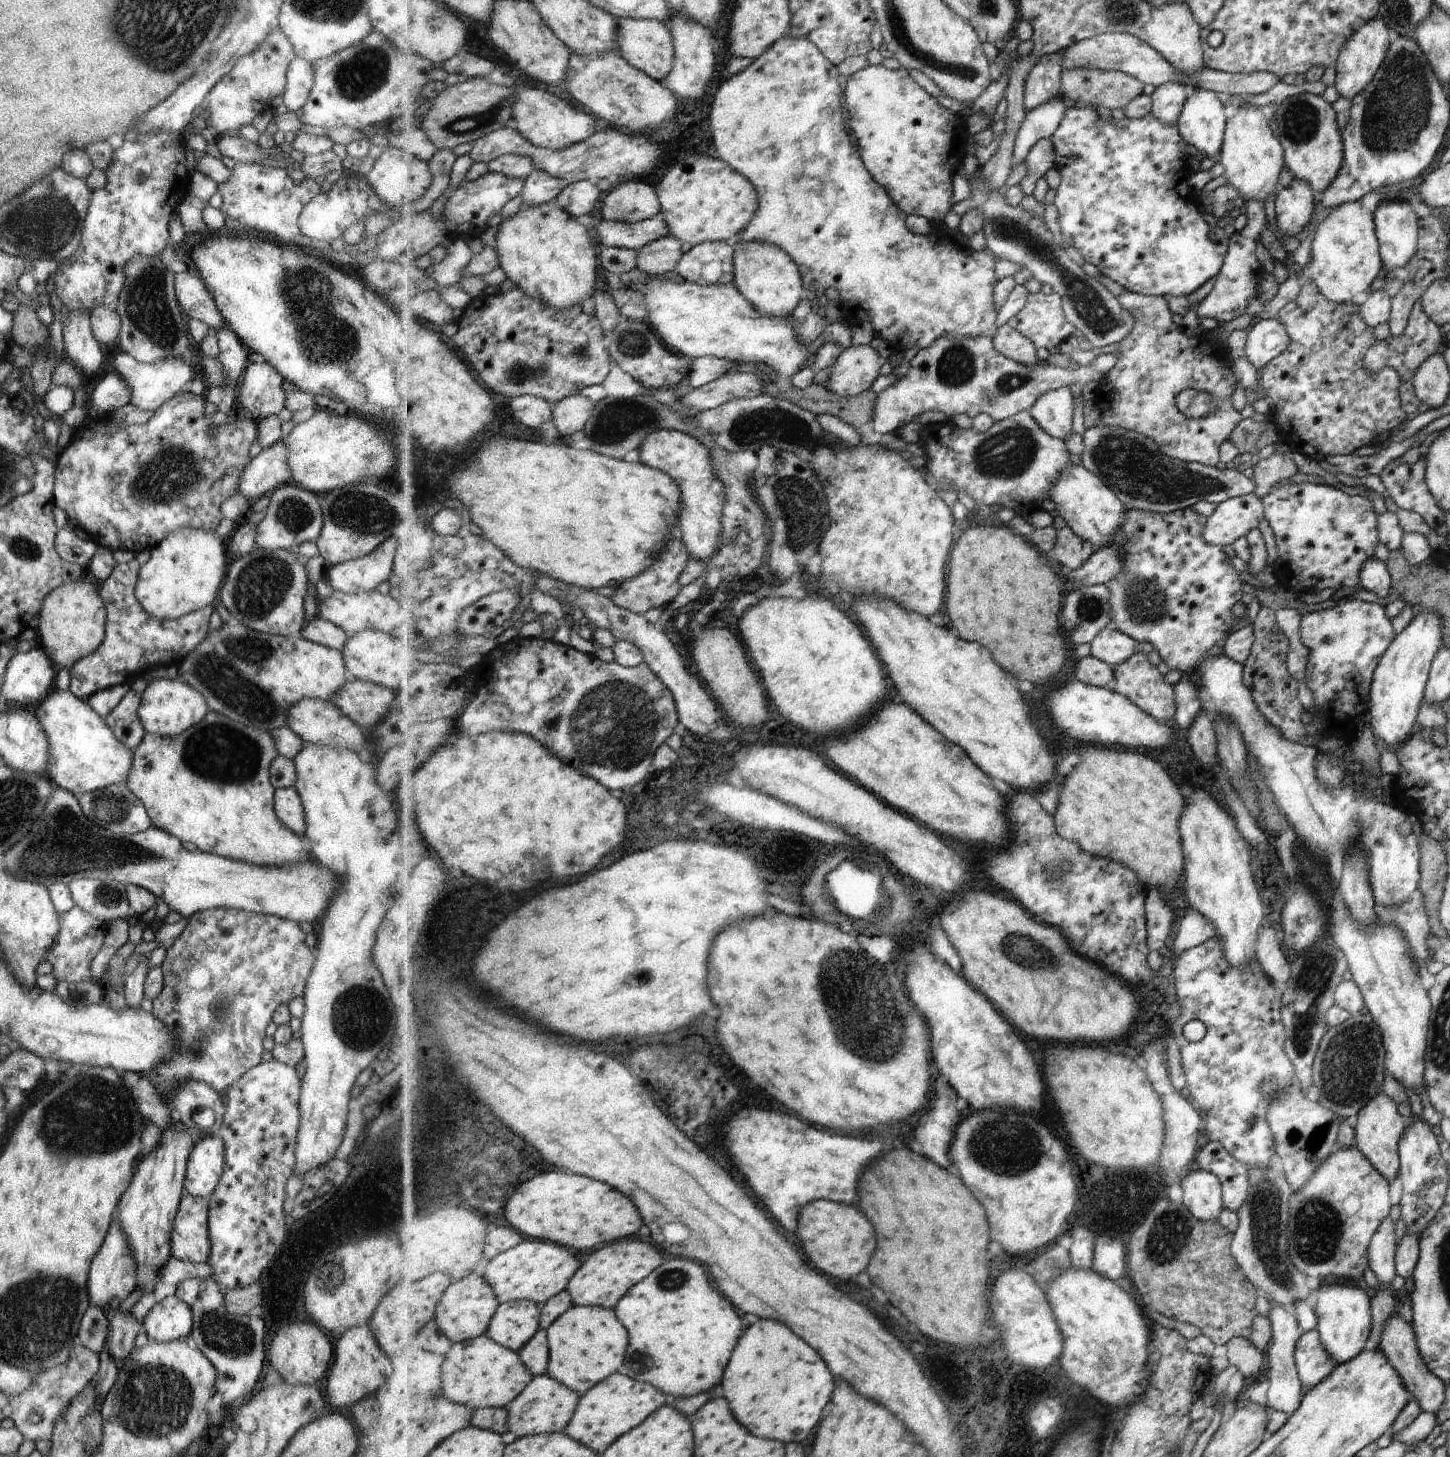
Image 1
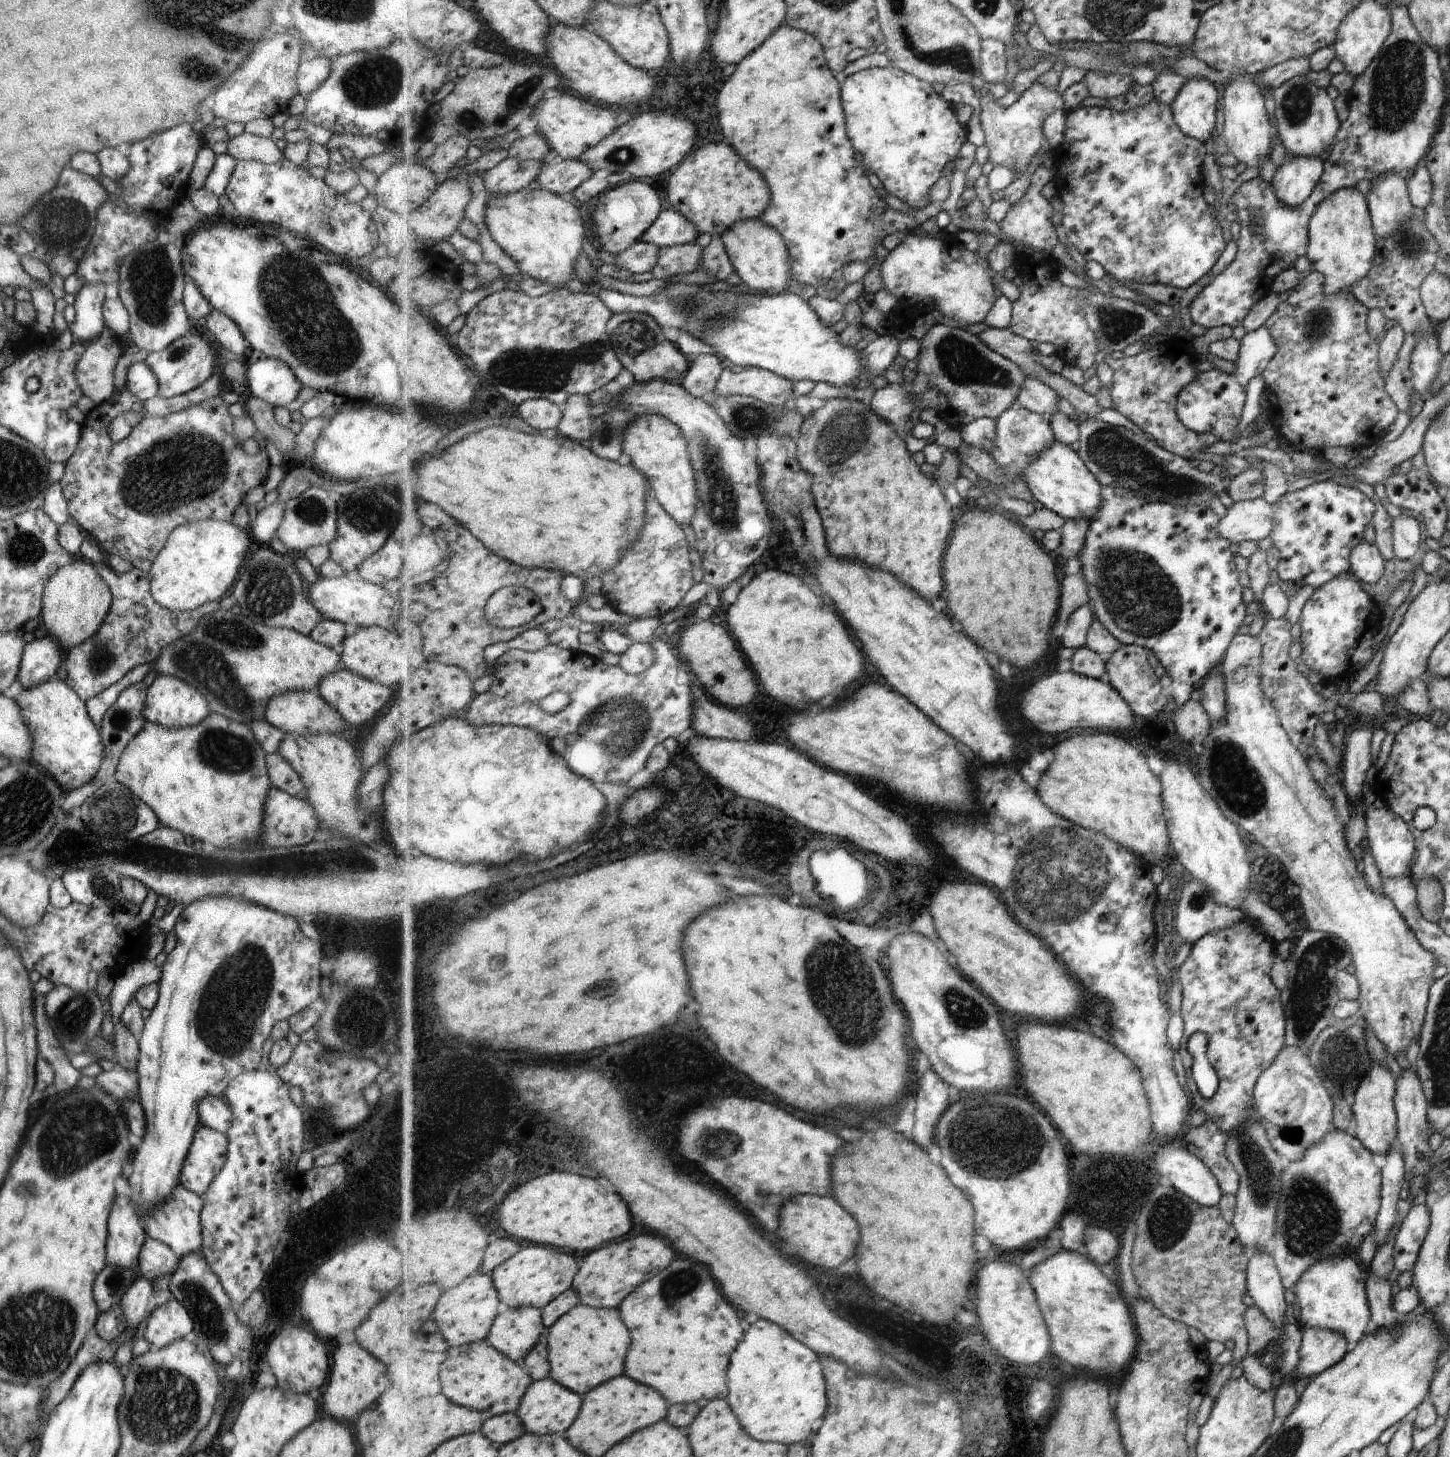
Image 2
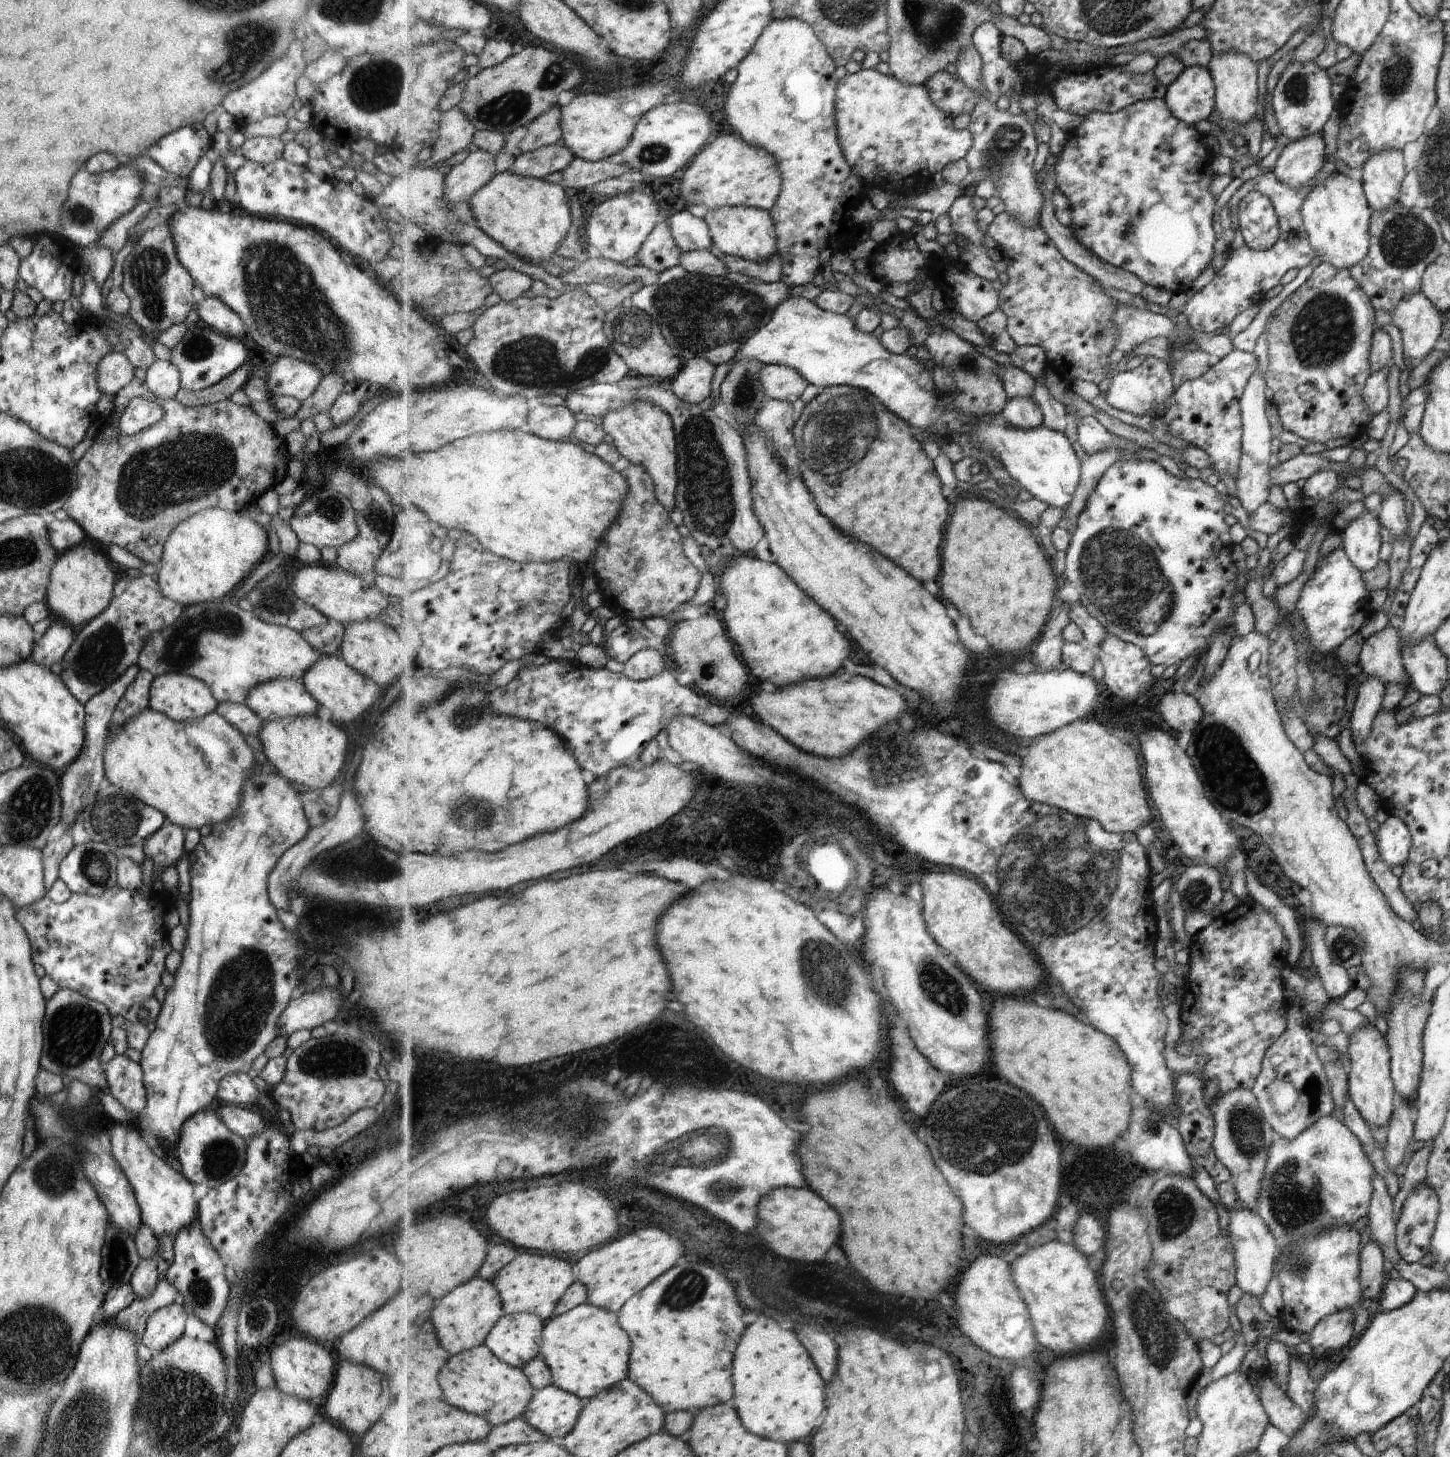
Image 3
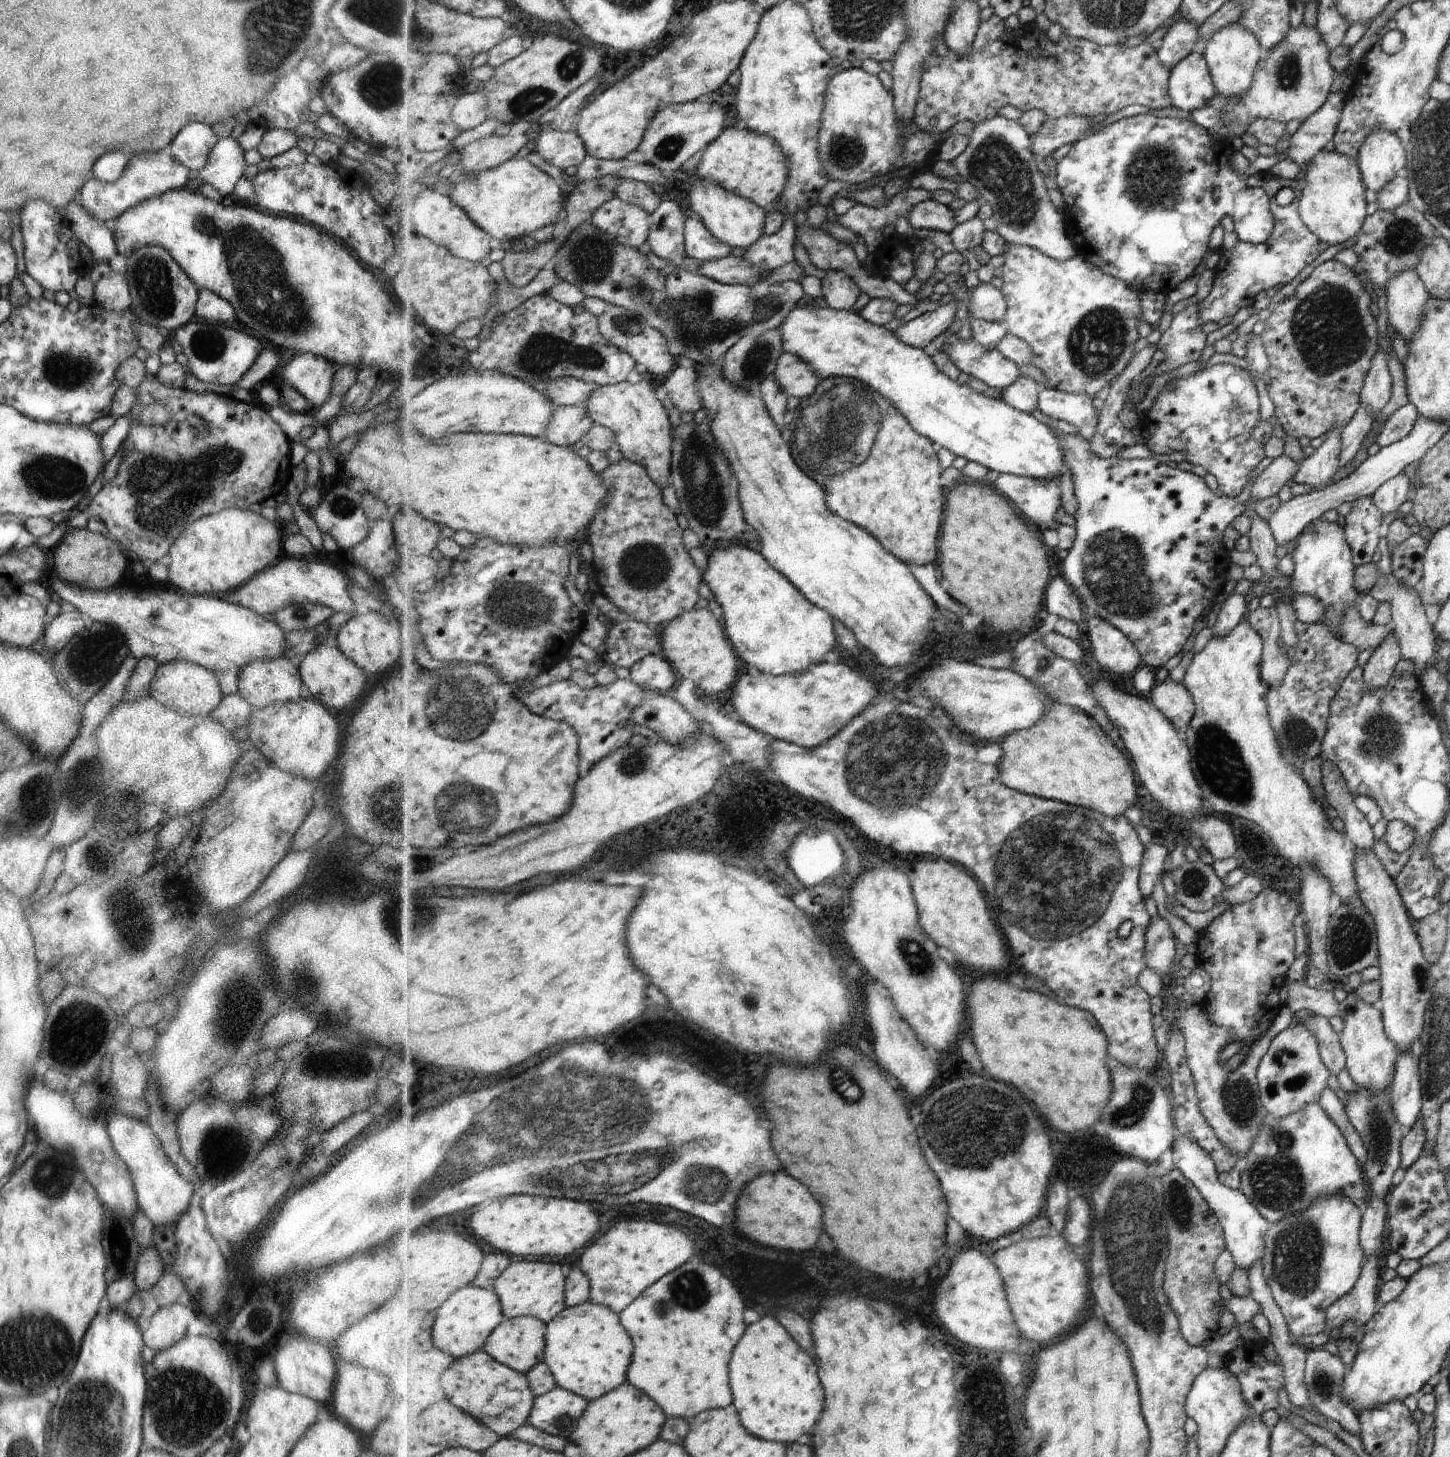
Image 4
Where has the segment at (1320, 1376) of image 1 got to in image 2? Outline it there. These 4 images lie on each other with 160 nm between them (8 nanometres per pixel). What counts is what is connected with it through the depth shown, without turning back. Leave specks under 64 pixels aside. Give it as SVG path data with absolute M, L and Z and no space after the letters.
M1312 1327L1303 1330L1300 1348L1300 1361L1294 1376L1303 1378L1315 1376L1323 1370L1338 1364L1339 1360L1351 1349L1350 1344L1335 1330Z

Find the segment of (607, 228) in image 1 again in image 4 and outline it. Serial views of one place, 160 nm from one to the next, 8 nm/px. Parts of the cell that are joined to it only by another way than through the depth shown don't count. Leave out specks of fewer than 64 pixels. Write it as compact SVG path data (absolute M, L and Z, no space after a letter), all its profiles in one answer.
M696 215L686 220L685 240L689 257L700 262L722 260L732 254L732 248L714 236L705 222L696 218Z

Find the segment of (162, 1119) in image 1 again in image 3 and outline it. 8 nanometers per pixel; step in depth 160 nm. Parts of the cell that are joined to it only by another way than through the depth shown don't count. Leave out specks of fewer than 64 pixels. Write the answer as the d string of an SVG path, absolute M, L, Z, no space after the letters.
M58 989L45 1004L45 1015L43 1018L43 1051L40 1066L55 1075L62 1075L66 1080L80 1080L90 1087L107 1092L108 1083L105 1070L100 1065L100 1056L113 1027L112 1016L108 1007L97 1000L88 998L79 992L70 989Z

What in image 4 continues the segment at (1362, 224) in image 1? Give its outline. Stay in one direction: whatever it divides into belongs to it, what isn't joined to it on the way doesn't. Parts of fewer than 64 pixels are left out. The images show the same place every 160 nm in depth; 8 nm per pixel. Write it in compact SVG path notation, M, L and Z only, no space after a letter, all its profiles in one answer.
M1324 149L1303 168L1306 188L1298 200L1299 214L1304 226L1318 238L1322 246L1345 247L1360 232L1370 214L1365 186L1356 160L1342 156L1335 150Z

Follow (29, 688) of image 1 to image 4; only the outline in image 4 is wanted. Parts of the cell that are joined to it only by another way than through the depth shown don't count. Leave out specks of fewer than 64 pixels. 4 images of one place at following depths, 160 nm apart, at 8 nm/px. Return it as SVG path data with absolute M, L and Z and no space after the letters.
M78 610L59 614L48 626L45 626L44 640L46 646L48 649L55 648L60 651L88 625L89 621Z

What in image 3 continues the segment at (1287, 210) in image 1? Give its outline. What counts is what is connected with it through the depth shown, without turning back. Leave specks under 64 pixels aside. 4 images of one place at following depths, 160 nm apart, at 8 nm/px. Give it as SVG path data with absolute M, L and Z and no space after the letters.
M1322 132L1293 140L1285 146L1275 162L1273 173L1281 183L1298 188L1311 184L1326 162Z

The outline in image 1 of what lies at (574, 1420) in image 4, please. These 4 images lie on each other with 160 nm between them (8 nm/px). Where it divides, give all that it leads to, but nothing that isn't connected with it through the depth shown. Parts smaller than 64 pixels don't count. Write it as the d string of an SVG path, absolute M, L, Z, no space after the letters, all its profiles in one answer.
M548 1375L537 1376L529 1387L509 1406L509 1427L519 1439L532 1435L564 1433L581 1403L581 1393Z

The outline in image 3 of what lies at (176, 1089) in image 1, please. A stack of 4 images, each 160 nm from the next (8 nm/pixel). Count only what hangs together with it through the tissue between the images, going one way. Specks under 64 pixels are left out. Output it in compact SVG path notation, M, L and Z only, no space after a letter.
M217 1102L215 1110L223 1123L236 1134L250 1139L265 1128L265 1117L238 1105Z

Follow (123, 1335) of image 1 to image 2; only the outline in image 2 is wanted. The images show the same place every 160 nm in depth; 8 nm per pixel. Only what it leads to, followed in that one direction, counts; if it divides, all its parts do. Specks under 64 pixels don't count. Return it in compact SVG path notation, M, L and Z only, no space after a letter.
M138 1274L118 1304L125 1314L126 1329L137 1328L142 1319L157 1307L155 1296L153 1282Z

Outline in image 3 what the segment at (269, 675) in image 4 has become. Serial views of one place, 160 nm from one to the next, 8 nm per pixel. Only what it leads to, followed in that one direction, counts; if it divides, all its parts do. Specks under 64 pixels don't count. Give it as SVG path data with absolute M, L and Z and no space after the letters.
M280 677L253 686L245 703L263 721L286 715L316 715L318 701L305 690L300 679Z

